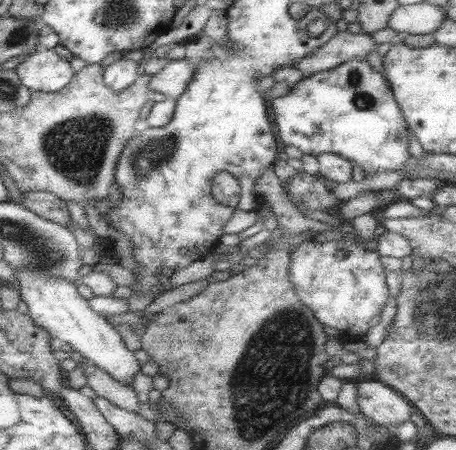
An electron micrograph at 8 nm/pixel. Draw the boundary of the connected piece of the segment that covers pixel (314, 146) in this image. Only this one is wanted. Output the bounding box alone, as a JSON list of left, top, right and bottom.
[271,61,411,175]

